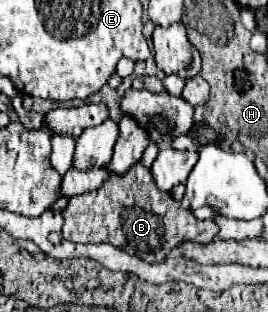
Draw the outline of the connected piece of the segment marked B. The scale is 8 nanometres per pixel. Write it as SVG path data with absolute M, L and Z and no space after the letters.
M141 162L133 164L127 174L111 176L101 188L73 196L63 214L63 238L69 242L91 242L119 246L127 254L139 256L145 262L161 262L169 250L177 248L179 242L211 242L217 234L215 222L197 220L189 210L181 208L169 192L159 192L153 182L151 170Z

